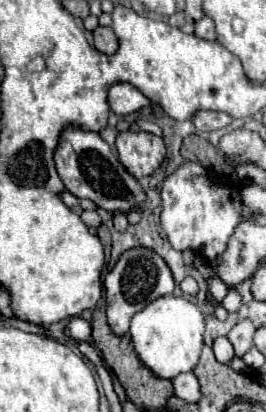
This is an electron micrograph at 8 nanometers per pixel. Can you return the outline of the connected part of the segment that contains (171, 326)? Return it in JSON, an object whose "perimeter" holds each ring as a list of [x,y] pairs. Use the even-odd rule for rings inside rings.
{"perimeter":[[[174,291],[170,295],[173,296],[162,296],[150,302],[144,310],[134,314],[130,324],[130,340],[136,356],[156,378],[166,378],[166,380],[172,380],[174,376],[182,372],[192,372],[196,368],[200,350],[206,345],[204,326],[207,329],[208,320],[205,314],[214,315],[213,309],[203,309],[202,305],[205,301],[203,296],[200,296],[200,304],[198,304],[192,300],[184,300],[184,296],[174,296]]]}

